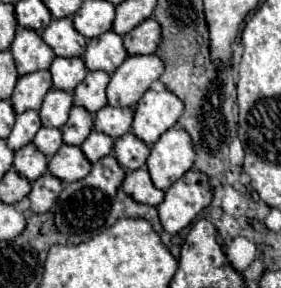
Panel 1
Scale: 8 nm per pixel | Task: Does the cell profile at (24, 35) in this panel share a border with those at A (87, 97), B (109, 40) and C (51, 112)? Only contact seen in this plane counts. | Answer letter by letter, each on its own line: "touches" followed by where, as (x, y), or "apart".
A: apart
B: apart
C: apart

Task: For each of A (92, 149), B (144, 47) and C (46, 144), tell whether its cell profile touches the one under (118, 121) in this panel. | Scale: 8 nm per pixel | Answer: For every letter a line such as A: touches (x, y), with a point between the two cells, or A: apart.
A: touches (104, 133)
B: apart
C: apart

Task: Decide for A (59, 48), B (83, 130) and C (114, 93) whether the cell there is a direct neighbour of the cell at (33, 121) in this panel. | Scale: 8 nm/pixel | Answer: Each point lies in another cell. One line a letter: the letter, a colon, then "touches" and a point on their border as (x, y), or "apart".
A: apart
B: apart
C: apart

